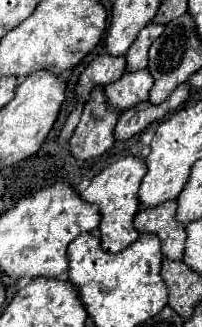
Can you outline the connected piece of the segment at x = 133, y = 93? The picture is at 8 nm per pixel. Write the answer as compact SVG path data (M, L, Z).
M143 68L131 74L123 74L119 82L107 86L105 96L107 96L107 104L113 110L119 110L121 114L133 108L135 104L145 102L149 90L151 90L151 74L147 72L147 68Z

